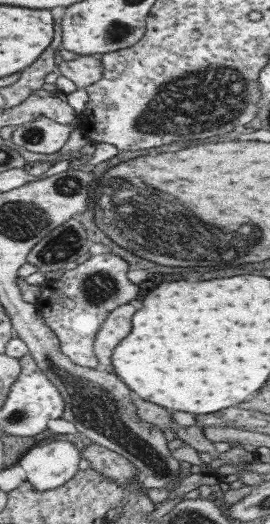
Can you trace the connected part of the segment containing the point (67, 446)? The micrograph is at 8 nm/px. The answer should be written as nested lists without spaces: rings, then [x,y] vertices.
[[[56,440],[42,447],[31,447],[18,465],[35,490],[46,491],[66,483],[79,470],[78,463],[78,443]]]

